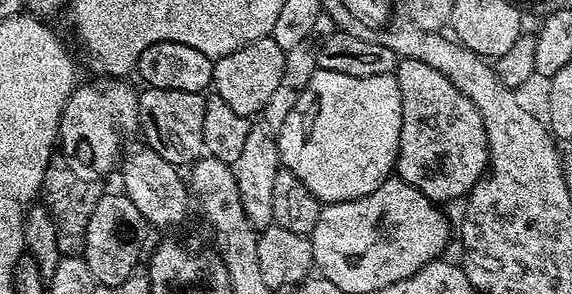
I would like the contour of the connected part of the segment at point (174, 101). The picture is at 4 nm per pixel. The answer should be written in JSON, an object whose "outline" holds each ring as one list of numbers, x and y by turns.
{"outline":[[146,86,138,94,136,119,142,125,145,145,151,146,164,160,179,168,189,167,203,157,204,112,206,98,196,92,176,92,168,88]]}

